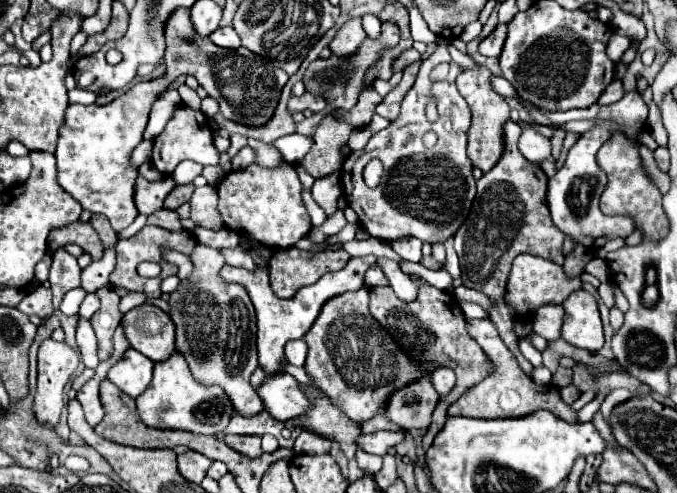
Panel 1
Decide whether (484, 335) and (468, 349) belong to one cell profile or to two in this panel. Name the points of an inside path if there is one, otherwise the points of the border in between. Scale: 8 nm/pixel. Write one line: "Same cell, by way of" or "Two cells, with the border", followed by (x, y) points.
Two cells, with the border (466, 320), (466, 328), (469, 335), (479, 344), (479, 347), (485, 352), (492, 365), (492, 373), (467, 391)

